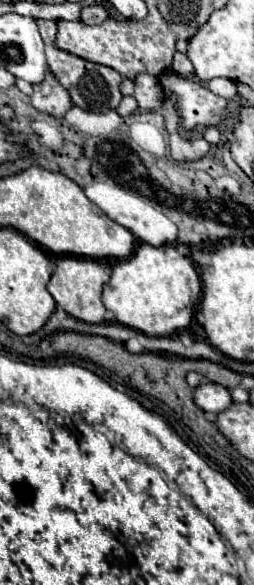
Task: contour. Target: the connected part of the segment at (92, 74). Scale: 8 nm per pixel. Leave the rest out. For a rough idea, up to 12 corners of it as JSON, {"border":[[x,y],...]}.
{"border":[[37,20],[51,72],[75,106],[115,110],[123,76],[55,46],[57,22]]}

